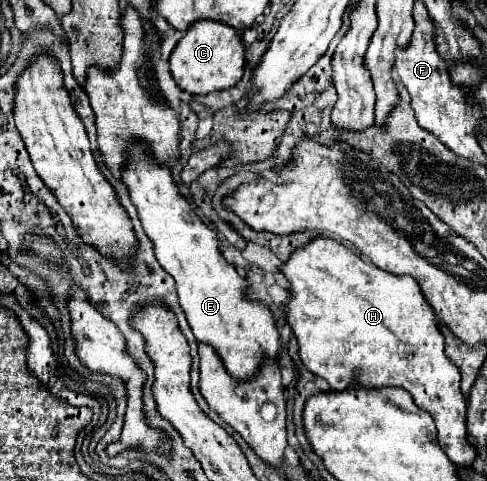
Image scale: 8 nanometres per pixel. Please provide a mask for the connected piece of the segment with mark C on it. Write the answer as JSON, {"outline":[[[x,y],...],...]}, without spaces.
{"outline":[[[214,20],[194,22],[170,54],[170,72],[176,84],[190,94],[210,94],[232,88],[244,72],[244,46],[240,34]]]}

